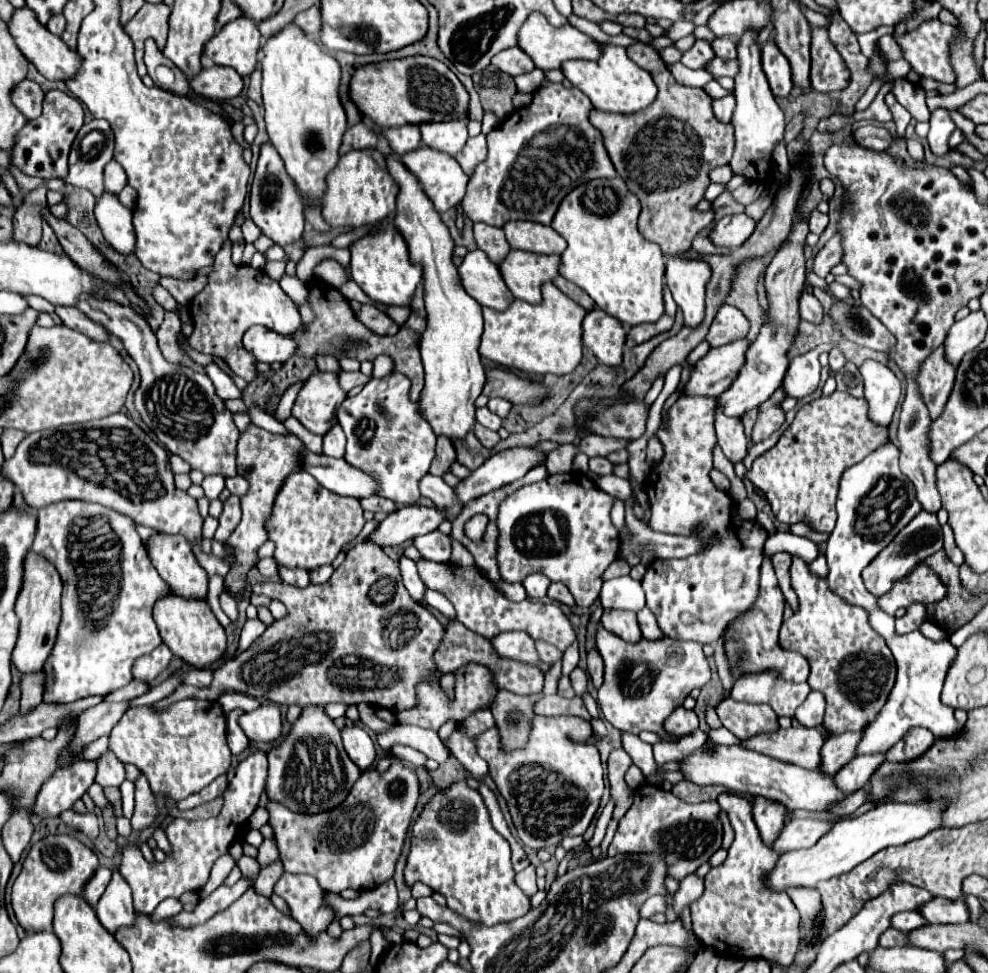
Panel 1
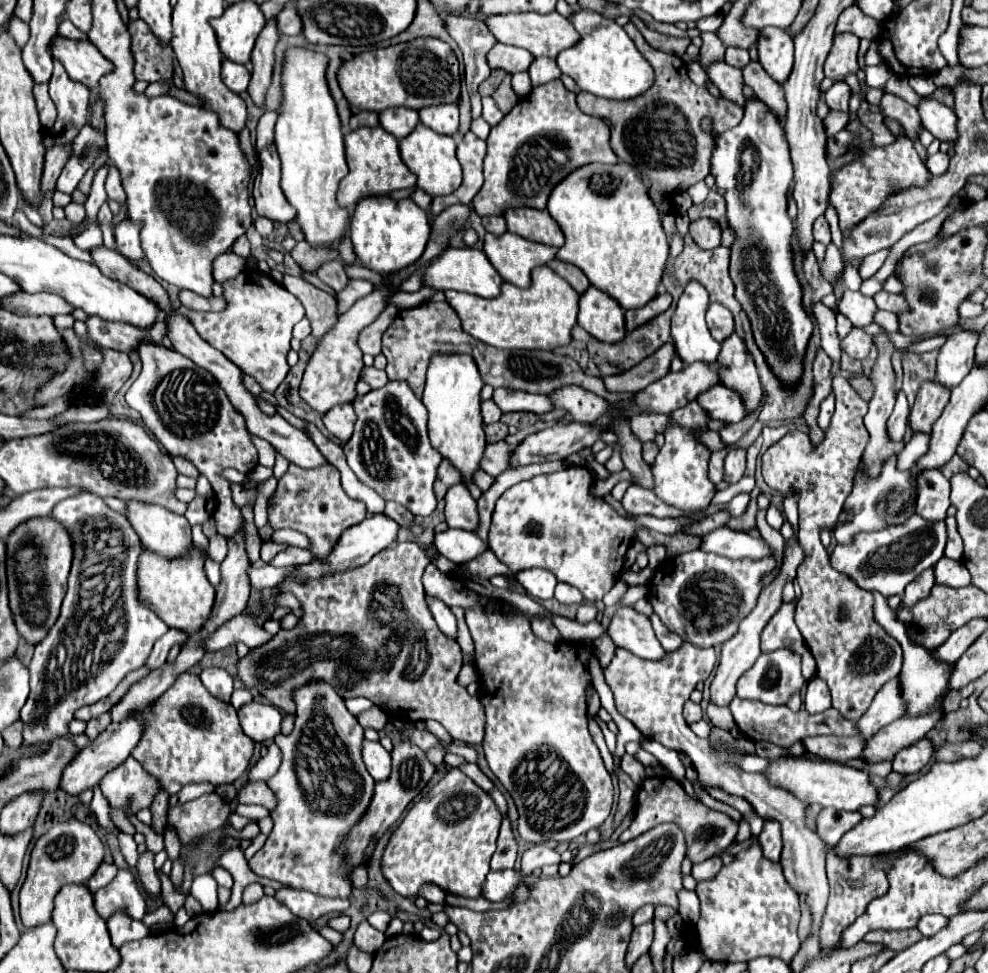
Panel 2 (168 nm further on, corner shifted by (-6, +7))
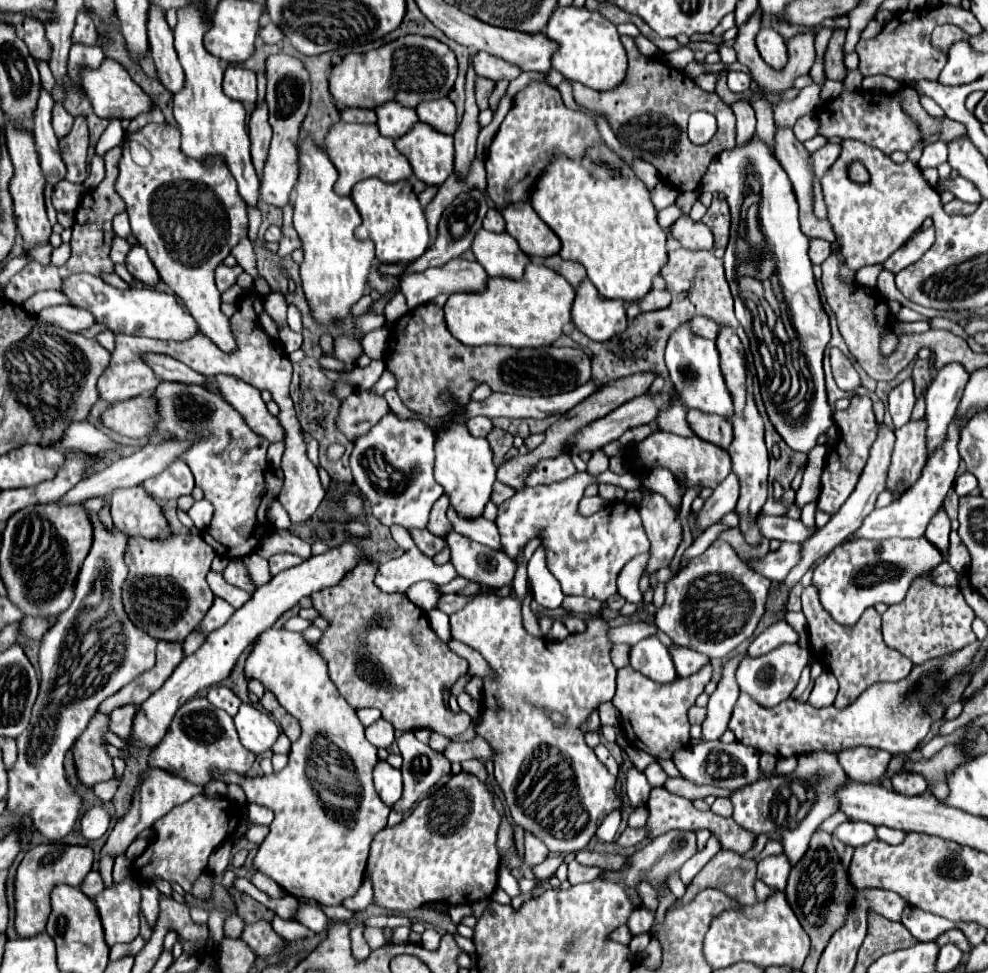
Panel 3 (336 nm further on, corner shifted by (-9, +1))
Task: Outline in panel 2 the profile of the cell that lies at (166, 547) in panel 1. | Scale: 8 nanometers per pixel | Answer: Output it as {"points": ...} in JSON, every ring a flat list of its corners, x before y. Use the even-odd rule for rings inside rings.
{"points":[[129,500,127,520,133,524,141,544,165,558,177,558,189,552,191,526,185,516,177,516,161,506]]}

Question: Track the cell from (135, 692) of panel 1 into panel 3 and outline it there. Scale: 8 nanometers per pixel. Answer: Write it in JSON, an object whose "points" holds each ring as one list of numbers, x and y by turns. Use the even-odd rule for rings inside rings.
{"points":[[216,598,214,604,212,604,212,608,208,610,208,614,204,616,204,620,200,622,198,628,202,630,204,636,208,636,212,630,220,628,232,616,232,612,234,612,234,608,224,598]]}

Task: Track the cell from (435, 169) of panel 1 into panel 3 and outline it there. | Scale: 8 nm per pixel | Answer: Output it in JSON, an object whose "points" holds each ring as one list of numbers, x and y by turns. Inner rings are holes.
{"points":[[418,122,408,134,396,140,396,148,408,158,414,174,428,186,440,186,454,170,452,136]]}

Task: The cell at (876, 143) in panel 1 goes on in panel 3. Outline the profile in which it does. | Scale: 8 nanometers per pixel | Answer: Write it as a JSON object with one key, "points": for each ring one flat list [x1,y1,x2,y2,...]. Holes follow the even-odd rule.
{"points":[[826,144,824,148,820,148,818,152,812,154,812,168,814,168,814,174,818,178,824,176,824,172,832,166,832,162,836,162,836,158,840,156,842,152,842,146,840,144]]}

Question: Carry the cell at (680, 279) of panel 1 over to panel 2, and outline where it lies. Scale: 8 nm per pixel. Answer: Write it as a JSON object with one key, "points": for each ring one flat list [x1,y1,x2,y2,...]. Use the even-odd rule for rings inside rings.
{"points":[[689,282,687,288,683,290,679,302,677,302,677,308,675,308,675,314,671,318,671,344,675,348,675,354,683,360,685,366,693,364,693,362,707,362,711,364,719,350,721,350,721,344,713,340,707,324,705,324,705,310,709,306,709,294,707,290,699,284,699,282]]}

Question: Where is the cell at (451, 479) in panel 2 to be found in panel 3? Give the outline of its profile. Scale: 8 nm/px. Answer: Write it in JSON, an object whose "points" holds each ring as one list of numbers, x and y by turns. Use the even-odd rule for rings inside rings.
{"points":[[442,494,436,504,432,506,432,512,430,512,430,522,428,522,428,530,434,534,434,536,444,536,448,534,452,528,450,528,450,522,446,518,446,510,450,506,450,500,446,498,446,494]]}

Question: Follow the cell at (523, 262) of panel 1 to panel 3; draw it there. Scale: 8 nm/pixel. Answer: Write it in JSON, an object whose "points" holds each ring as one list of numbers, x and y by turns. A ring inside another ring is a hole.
{"points":[[484,228,476,234,472,242,472,252,492,278,520,280,526,266,534,260,520,250,518,242,510,234,494,234]]}

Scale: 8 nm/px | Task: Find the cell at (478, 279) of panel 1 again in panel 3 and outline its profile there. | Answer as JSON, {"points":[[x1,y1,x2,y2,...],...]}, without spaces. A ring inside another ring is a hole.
{"points":[[456,258,456,260,452,260,452,262,448,262,440,268,432,268,432,270,420,272,420,274,410,274,410,276,400,278,400,290,406,296,410,310,414,310,420,304,432,302,440,294,446,294,446,296,452,296,452,294,482,294,486,288,488,288,488,274,484,272,484,268,476,260,468,262,464,258]]}

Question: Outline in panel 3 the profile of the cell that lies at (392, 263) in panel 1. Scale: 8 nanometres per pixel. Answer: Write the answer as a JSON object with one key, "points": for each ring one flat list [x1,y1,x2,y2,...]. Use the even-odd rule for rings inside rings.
{"points":[[370,178,356,184,356,190,352,190,352,200,362,216,362,224,356,228,356,238,374,242,378,262,382,264,412,262,426,252,430,242,426,218,416,194,412,192,410,182,384,184,378,178]]}

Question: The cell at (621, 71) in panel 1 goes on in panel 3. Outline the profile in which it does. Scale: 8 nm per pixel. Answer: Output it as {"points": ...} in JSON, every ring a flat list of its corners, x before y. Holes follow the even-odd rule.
{"points":[[556,8,546,24,546,36,558,42,558,52,552,58,552,68,556,68,566,80,580,82,596,92,610,92,626,80,628,56,620,42,616,26,606,20,600,12,590,12,586,8]]}

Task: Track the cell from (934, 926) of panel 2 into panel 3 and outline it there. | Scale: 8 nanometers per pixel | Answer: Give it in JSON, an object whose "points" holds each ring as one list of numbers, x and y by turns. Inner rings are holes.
{"points":[[950,928,950,930,946,930,946,932,942,932,936,940,934,940,938,946,944,946,944,944,954,944,954,946,958,946,962,952,968,952,970,948,968,948,968,940,964,938,964,934,962,934,962,930,958,930,958,928]]}

